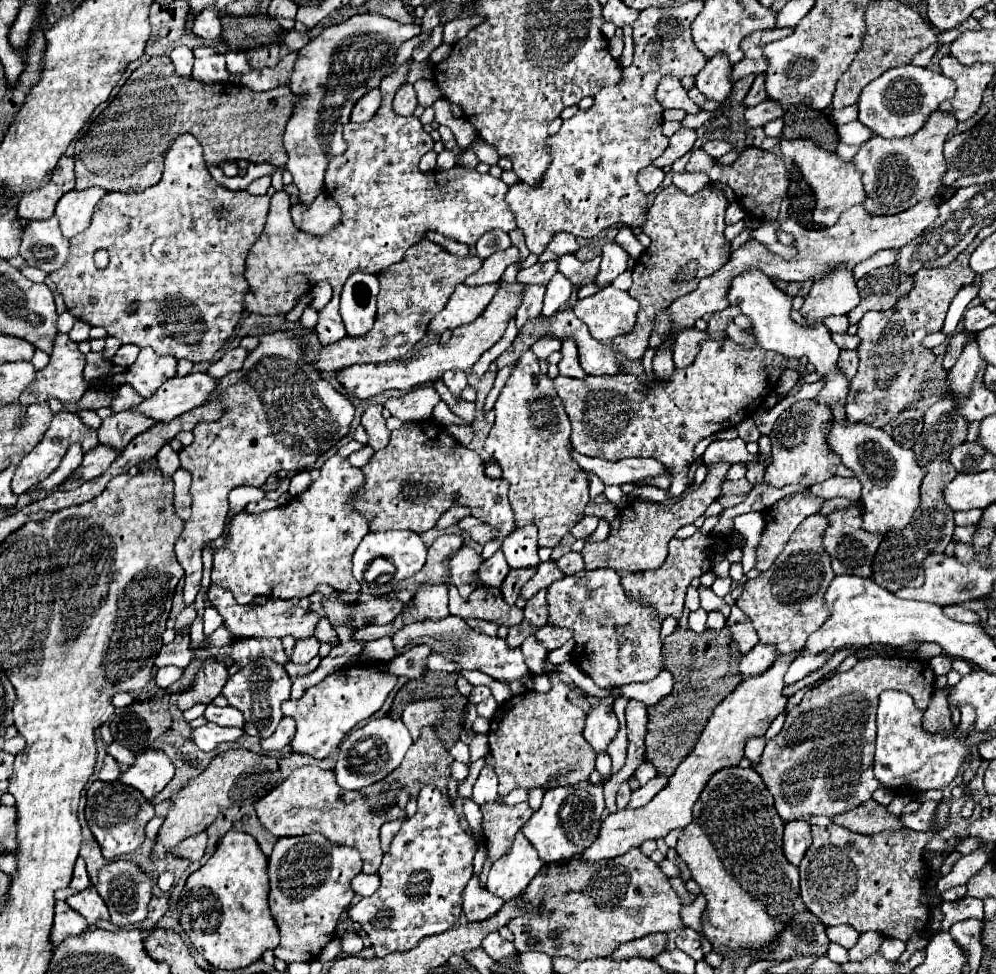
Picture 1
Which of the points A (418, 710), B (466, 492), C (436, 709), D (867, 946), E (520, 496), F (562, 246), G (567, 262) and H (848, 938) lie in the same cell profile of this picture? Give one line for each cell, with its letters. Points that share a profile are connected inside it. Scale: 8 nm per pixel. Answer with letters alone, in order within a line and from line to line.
A C
B
D
E
F
G
H

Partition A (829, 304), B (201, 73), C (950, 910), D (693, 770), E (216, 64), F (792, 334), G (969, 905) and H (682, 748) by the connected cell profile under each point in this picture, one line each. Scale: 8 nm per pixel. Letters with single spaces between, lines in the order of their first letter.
A
B E
C G
D
F
H

